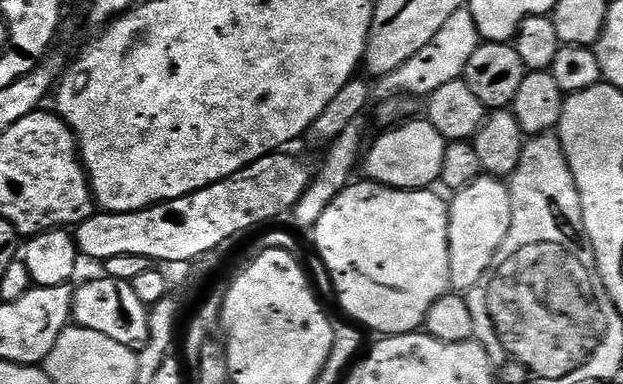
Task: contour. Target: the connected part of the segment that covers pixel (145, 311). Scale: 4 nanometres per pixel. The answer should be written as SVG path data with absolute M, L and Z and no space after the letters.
M104 275L98 277L98 281L76 286L72 320L80 328L99 331L99 335L107 335L107 339L115 339L115 343L123 343L134 351L140 350L149 339L150 310L143 303L139 303L139 295L135 295L130 282L116 281Z

